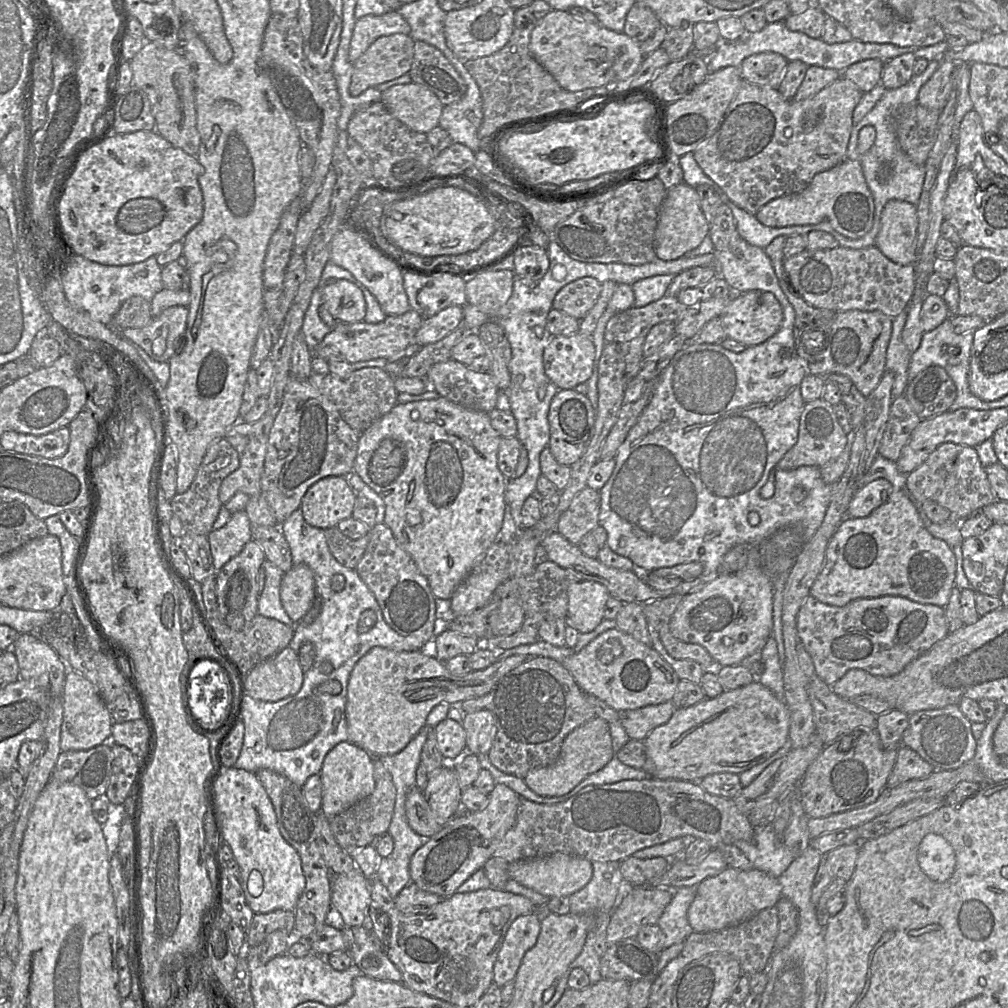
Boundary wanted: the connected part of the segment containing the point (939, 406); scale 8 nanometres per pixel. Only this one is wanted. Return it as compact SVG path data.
M931 366L910 380L903 395L923 420L949 411L957 388L944 368Z

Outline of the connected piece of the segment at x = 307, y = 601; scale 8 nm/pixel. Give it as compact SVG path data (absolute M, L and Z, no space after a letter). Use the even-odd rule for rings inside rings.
M294 564L293 567L283 573L281 585L280 585L280 600L284 610L286 611L287 615L290 617L293 623L298 623L307 613L309 608L311 607L313 600L316 596L316 589L315 589L315 580L312 570L305 564Z

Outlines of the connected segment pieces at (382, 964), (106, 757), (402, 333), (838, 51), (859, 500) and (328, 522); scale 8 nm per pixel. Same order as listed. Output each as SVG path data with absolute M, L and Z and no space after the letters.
M362 926L345 927L342 931L348 940L349 954L352 957L352 962L364 975L381 981L402 983L403 977L400 970L389 959L384 944L374 934Z
M110 735L94 748L61 752L51 773L51 782L75 784L84 790L90 800L106 795L112 772L114 744Z
M410 309L401 315L387 316L376 324L364 321L352 324L338 323L312 352L314 356L327 361L344 360L350 364L378 358L389 362L403 362L420 349L416 333L423 321L424 318L420 314Z
M784 21L767 23L758 32L746 32L734 41L721 41L711 51L711 55L706 58L709 73L716 72L726 67L739 67L747 57L762 53L772 52L782 55L786 60L801 61L808 66L819 66L834 69L842 73L850 65L864 60L879 59L887 62L893 58L906 53L914 53L917 47L898 47L892 44L867 43L852 38L848 42L827 44L821 38L815 39L804 33L791 31Z
M884 478L861 485L849 503L848 517L860 518L868 516L887 501L892 489L892 484Z
M345 477L322 478L303 496L300 506L302 516L315 528L336 527L341 520L352 517L356 495Z

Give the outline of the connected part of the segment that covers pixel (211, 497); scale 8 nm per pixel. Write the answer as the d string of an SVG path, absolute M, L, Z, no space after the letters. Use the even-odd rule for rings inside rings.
M225 437L210 444L189 489L183 494L176 494L171 500L173 514L181 520L183 525L183 534L208 536L222 507L219 499L221 483L228 475L236 471L239 465L239 455Z

